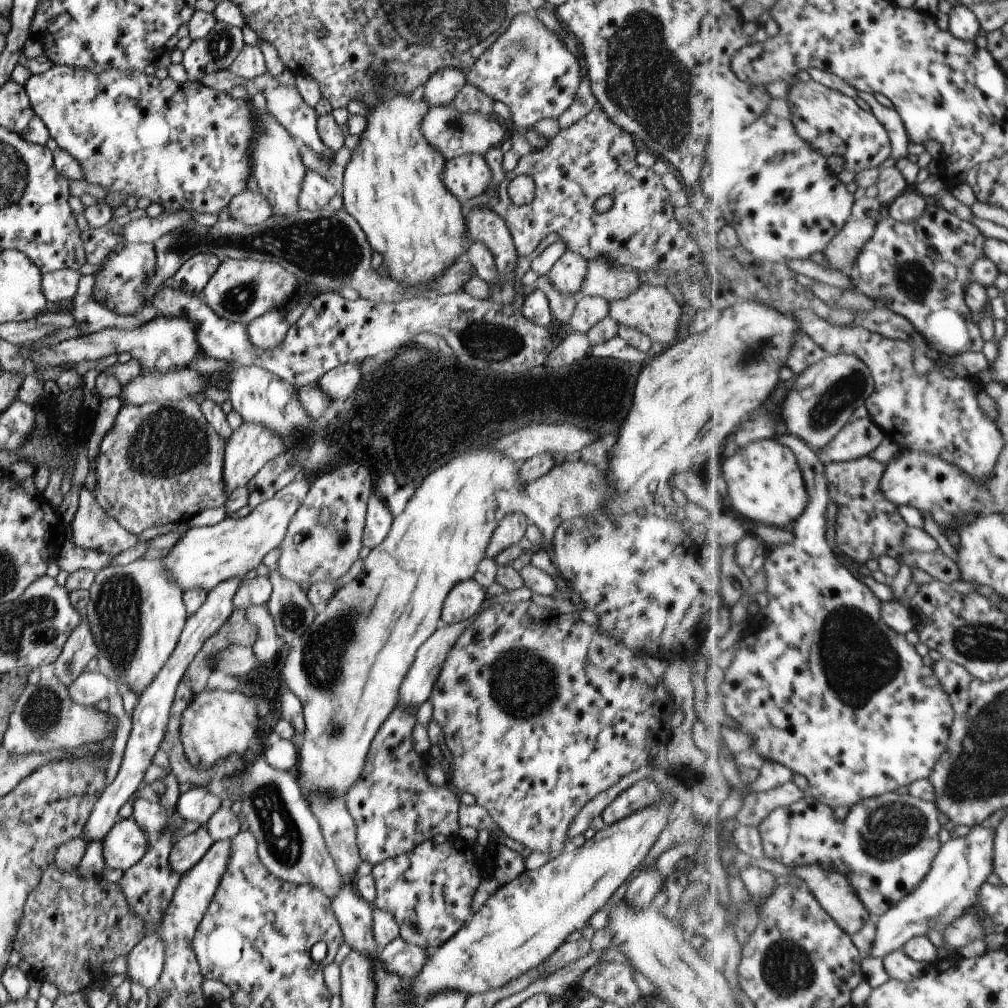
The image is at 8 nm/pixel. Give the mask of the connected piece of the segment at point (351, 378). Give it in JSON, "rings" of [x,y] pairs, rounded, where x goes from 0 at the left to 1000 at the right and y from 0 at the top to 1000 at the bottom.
{"rings":[[[355,358],[346,359],[326,367],[314,380],[317,389],[321,389],[329,399],[333,397],[339,401],[347,397],[352,391],[351,387],[362,377],[364,375],[357,369],[357,358]]]}

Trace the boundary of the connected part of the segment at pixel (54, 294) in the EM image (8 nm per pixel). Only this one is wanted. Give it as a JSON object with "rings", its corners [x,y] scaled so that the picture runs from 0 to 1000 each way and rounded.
{"rings":[[[60,267],[42,273],[41,284],[50,304],[63,298],[72,298],[82,270],[73,267]]]}

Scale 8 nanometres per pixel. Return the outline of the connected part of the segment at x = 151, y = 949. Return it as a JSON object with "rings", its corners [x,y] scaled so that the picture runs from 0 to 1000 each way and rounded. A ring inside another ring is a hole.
{"rings":[[[152,925],[146,927],[125,947],[125,972],[135,974],[141,980],[151,980],[159,972],[163,952],[165,942],[161,931]]]}

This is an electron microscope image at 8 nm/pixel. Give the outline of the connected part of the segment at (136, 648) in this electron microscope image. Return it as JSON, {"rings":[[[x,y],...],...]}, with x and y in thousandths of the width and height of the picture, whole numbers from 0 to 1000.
{"rings":[[[141,553],[124,562],[103,563],[95,567],[94,575],[88,584],[88,596],[83,610],[87,614],[87,621],[97,644],[96,667],[107,674],[110,682],[115,679],[115,675],[119,675],[127,679],[133,687],[141,688],[153,677],[153,673],[176,642],[188,612],[181,593],[183,588],[175,577],[169,575],[160,555],[143,556]]]}

